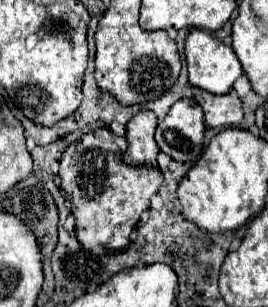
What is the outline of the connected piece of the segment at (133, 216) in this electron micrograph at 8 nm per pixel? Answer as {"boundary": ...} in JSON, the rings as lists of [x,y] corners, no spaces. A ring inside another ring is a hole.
{"boundary":[[[107,127],[83,135],[77,143],[69,145],[61,157],[61,191],[71,201],[75,217],[75,237],[83,249],[93,251],[99,245],[105,251],[123,251],[129,237],[139,223],[139,217],[149,209],[149,199],[157,193],[163,175],[151,167],[127,167],[115,145],[117,135]]]}

